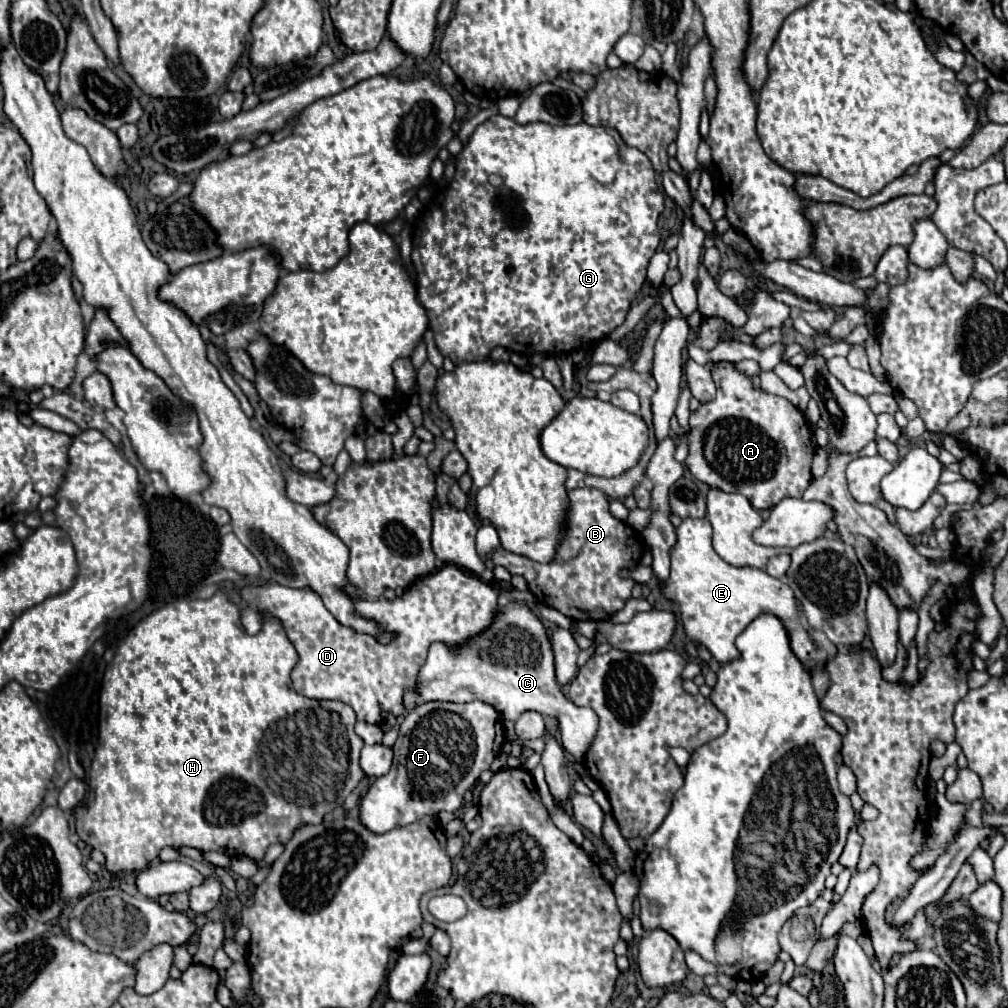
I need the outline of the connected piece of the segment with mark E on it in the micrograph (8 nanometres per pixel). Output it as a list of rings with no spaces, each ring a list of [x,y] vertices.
[[[686,518],[676,532],[678,542],[670,552],[672,570],[662,590],[672,602],[680,606],[680,620],[686,628],[686,634],[694,638],[694,642],[704,644],[720,664],[732,662],[740,658],[734,642],[744,632],[744,628],[760,614],[772,614],[780,618],[784,628],[788,630],[790,648],[802,662],[804,670],[812,674],[814,670],[826,668],[828,654],[814,644],[806,628],[800,624],[798,600],[788,584],[766,574],[764,570],[750,566],[736,568],[724,562],[712,548],[712,524],[708,522],[708,518]]]

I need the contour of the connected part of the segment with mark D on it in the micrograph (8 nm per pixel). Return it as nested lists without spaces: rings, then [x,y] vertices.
[[[446,564],[440,570],[436,570],[434,574],[420,578],[418,582],[414,582],[400,598],[396,598],[394,602],[388,600],[360,600],[356,598],[356,610],[368,618],[374,618],[376,622],[380,622],[386,630],[396,632],[398,638],[392,640],[390,644],[380,644],[376,642],[376,638],[368,636],[368,634],[358,634],[352,628],[344,628],[324,606],[322,598],[310,590],[310,588],[302,588],[302,590],[294,590],[294,588],[284,588],[280,584],[270,582],[268,586],[246,586],[242,590],[242,598],[244,598],[244,610],[242,610],[242,624],[246,628],[246,632],[254,634],[260,630],[260,618],[262,614],[270,614],[274,618],[278,618],[284,624],[284,630],[290,638],[290,642],[296,646],[300,660],[292,670],[292,682],[294,682],[294,690],[306,698],[316,698],[316,700],[340,700],[348,706],[354,708],[358,720],[368,722],[368,724],[378,724],[382,720],[384,714],[392,712],[396,716],[404,716],[404,708],[402,708],[402,694],[408,688],[414,688],[416,684],[416,676],[420,666],[426,660],[426,652],[430,648],[432,642],[446,642],[450,646],[458,646],[462,642],[466,642],[470,636],[482,632],[484,628],[488,628],[494,620],[496,614],[496,592],[482,582],[480,578],[460,570],[458,566]]]

